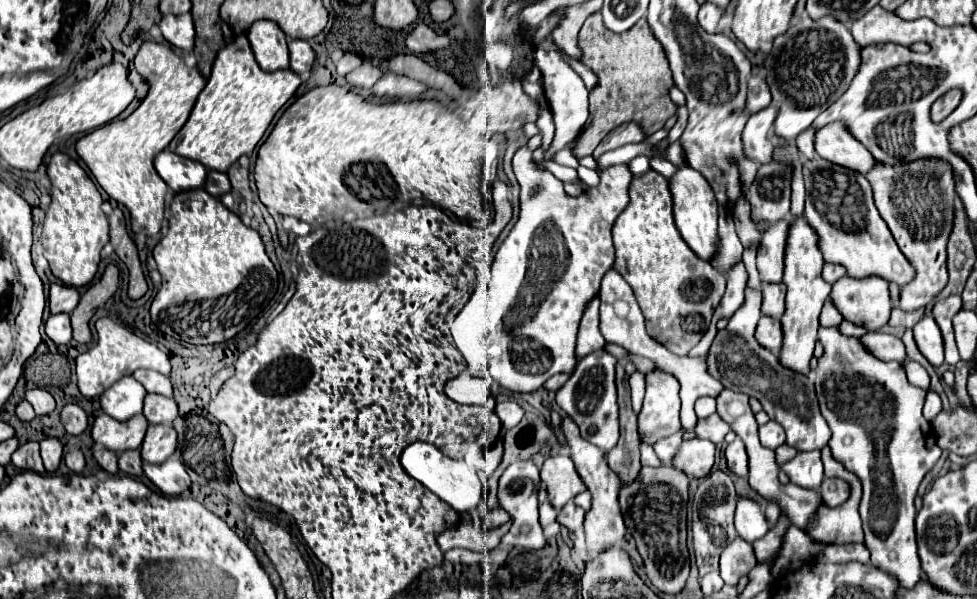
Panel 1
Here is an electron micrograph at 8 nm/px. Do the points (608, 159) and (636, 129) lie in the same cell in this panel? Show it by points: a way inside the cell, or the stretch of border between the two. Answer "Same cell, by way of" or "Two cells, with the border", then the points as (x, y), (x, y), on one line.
Two cells, with the border (598, 159), (600, 158), (600, 156), (602, 156), (602, 154), (621, 148), (626, 144), (640, 143), (645, 140), (648, 140)

